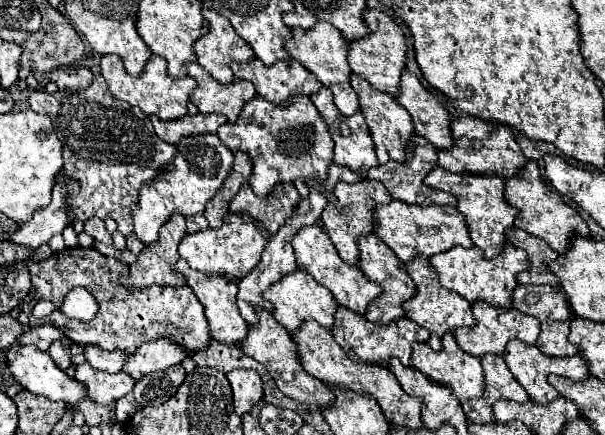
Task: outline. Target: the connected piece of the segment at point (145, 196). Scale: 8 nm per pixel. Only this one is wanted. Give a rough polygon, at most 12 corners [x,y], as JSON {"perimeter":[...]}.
{"perimeter":[[216,134],[184,136],[140,188],[134,232],[156,242],[174,212],[204,212],[232,166]]}

